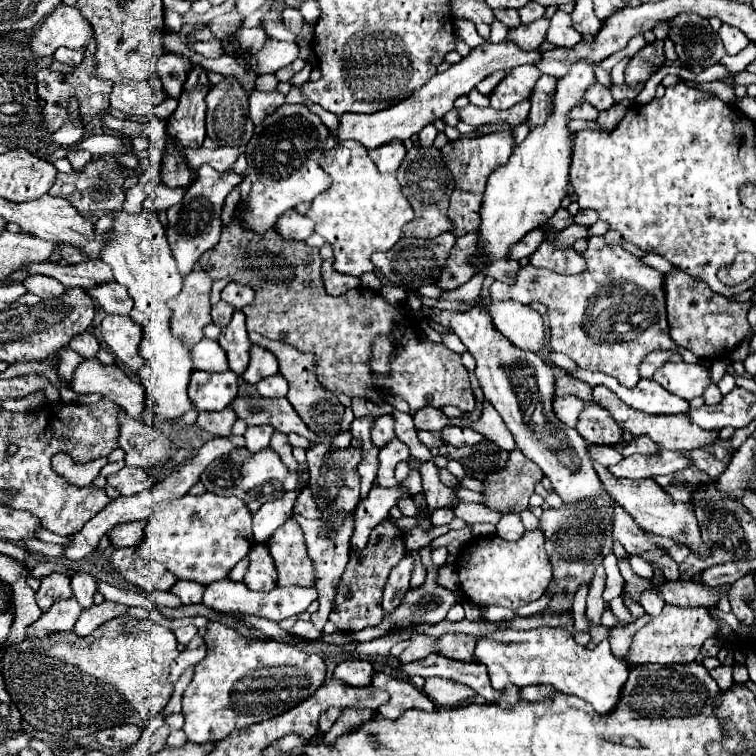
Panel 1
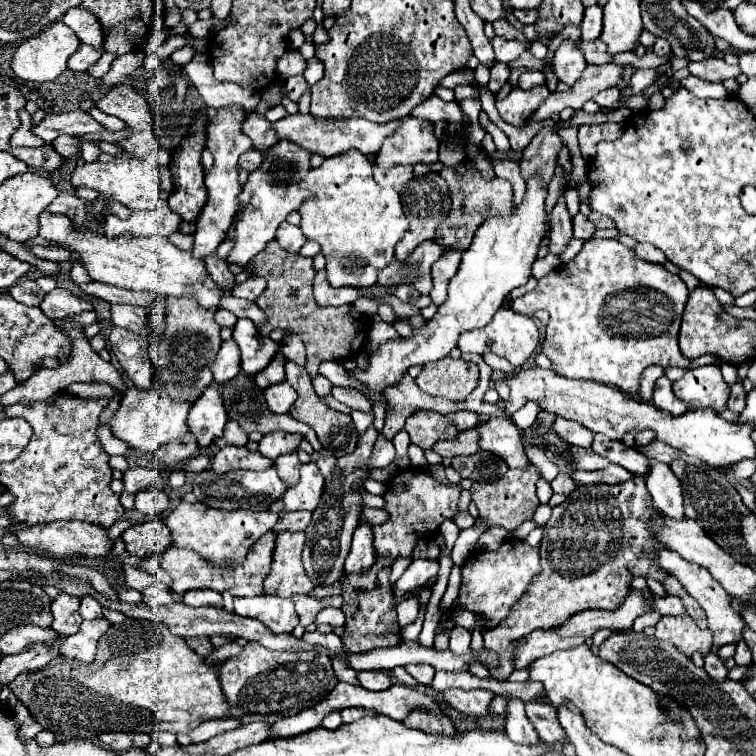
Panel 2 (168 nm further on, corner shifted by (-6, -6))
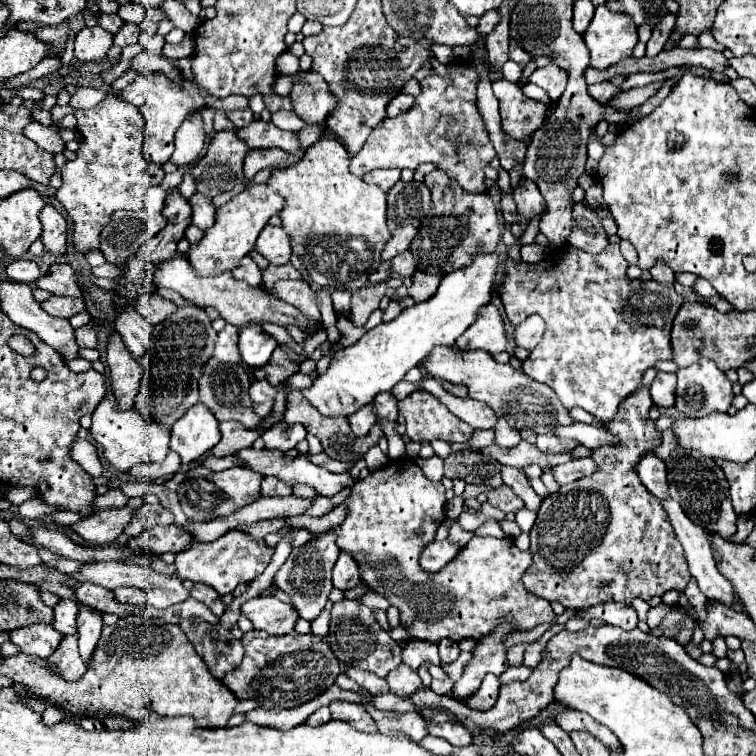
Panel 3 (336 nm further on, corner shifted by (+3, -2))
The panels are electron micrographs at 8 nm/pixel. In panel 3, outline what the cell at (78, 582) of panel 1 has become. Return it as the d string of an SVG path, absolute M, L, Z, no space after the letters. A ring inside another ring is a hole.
M86 605L78 607L78 637L80 637L80 655L88 663L90 655L98 643L100 631L102 631L102 615Z

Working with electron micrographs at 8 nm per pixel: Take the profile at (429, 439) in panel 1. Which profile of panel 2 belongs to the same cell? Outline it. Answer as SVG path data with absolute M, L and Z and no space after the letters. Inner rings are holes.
M475 429L461 431L455 439L449 441L439 441L433 447L435 453L441 457L455 457L455 455L473 455L479 451L479 433Z

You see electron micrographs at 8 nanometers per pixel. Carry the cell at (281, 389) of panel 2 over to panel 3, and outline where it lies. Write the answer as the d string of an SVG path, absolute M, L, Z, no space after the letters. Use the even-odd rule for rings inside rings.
M262 379L262 381L252 381L250 399L252 399L254 411L256 411L262 419L272 411L276 393L278 393L278 389L276 389L274 385L270 385L266 379Z

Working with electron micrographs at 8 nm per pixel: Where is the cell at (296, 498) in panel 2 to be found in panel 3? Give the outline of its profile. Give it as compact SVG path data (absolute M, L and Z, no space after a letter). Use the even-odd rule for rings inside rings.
M248 447L248 449L242 449L242 451L238 451L236 453L236 457L244 463L244 465L248 465L252 471L256 471L256 473L260 473L260 475L276 475L280 481L284 481L284 483L288 483L288 485L298 485L298 483L304 483L304 485L310 485L310 487L314 487L316 489L316 493L318 495L336 495L338 491L342 491L346 485L350 485L352 483L352 477L348 475L348 473L330 473L330 471L326 471L326 469L322 469L322 467L318 467L318 465L314 465L310 459L306 459L306 457L294 457L294 459L288 459L286 457L286 453L282 453L282 451L276 451L276 449L252 449L252 447Z

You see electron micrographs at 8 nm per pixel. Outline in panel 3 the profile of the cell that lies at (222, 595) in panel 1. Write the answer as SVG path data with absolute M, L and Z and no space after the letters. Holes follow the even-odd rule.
M254 597L240 607L242 615L248 617L254 629L266 631L270 635L286 635L294 631L298 619L296 609L282 603L276 597Z

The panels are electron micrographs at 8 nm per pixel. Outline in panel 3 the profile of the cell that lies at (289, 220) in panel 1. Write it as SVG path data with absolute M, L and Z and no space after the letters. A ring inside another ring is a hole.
M266 225L256 241L256 251L262 253L270 263L288 263L292 255L290 247L290 237L282 227Z

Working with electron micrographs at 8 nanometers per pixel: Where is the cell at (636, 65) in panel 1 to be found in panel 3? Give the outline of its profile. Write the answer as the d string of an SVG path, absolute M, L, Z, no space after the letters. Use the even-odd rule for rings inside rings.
M670 13L670 15L666 15L666 19L662 19L662 23L658 23L658 27L654 27L652 37L646 43L646 55L648 57L654 57L664 49L666 41L670 39L670 33L674 31L674 23L676 23L676 17Z

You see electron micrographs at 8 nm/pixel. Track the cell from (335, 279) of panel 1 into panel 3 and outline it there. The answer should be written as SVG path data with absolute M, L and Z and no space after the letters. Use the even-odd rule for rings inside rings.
M278 281L274 285L276 295L282 297L282 301L294 305L300 309L308 319L312 321L322 321L320 319L320 309L318 309L318 289L308 285L306 281Z

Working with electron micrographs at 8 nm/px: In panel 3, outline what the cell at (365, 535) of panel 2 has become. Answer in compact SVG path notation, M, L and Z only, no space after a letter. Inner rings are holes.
M340 553L336 565L334 565L334 587L336 589L352 589L360 583L360 569L358 563L354 561L354 557L350 553Z

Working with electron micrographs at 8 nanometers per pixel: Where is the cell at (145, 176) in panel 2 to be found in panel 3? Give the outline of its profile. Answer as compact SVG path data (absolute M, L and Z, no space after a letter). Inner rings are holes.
M106 93L106 97L92 109L78 109L76 113L78 119L78 131L82 133L82 143L76 153L74 161L68 161L62 169L62 185L56 193L58 201L66 207L74 221L74 247L80 253L86 253L90 249L98 249L98 237L102 227L110 221L110 215L118 209L150 209L145 206L145 195L151 187L159 186L165 176L161 165L146 161L142 157L142 129L144 129L144 119L142 113L136 105L130 105L128 101L120 99L114 93Z

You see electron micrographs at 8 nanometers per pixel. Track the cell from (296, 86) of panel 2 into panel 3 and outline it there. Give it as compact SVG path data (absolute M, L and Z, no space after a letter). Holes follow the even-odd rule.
M298 71L292 77L294 83L290 91L290 101L296 115L306 123L324 121L326 115L334 109L334 99L330 99L330 91L324 79L320 75L314 75L314 71Z

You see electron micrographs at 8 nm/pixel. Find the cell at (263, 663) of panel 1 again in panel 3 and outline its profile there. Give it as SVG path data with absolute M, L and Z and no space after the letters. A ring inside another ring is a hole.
M248 631L242 637L242 663L222 677L222 683L236 695L236 699L252 699L262 709L292 709L326 691L338 675L338 659L330 645L314 633L298 635L266 635L264 631Z

